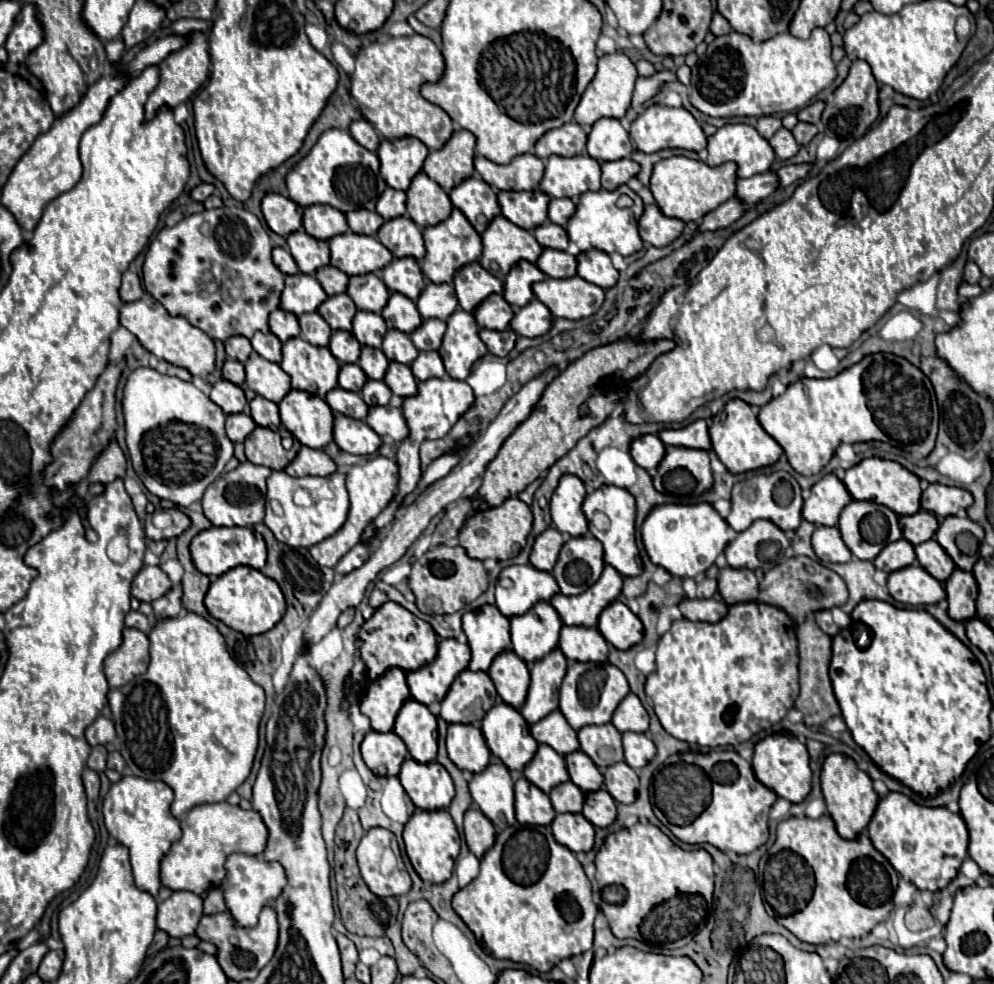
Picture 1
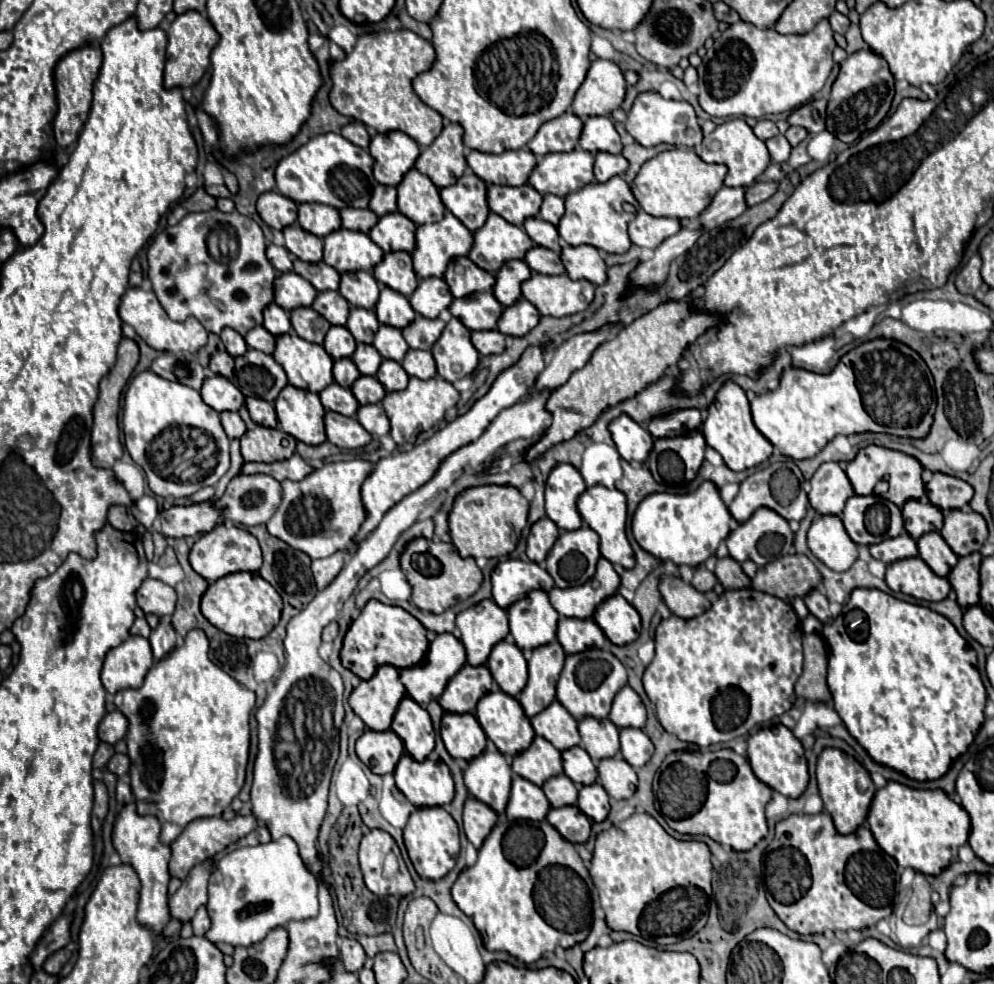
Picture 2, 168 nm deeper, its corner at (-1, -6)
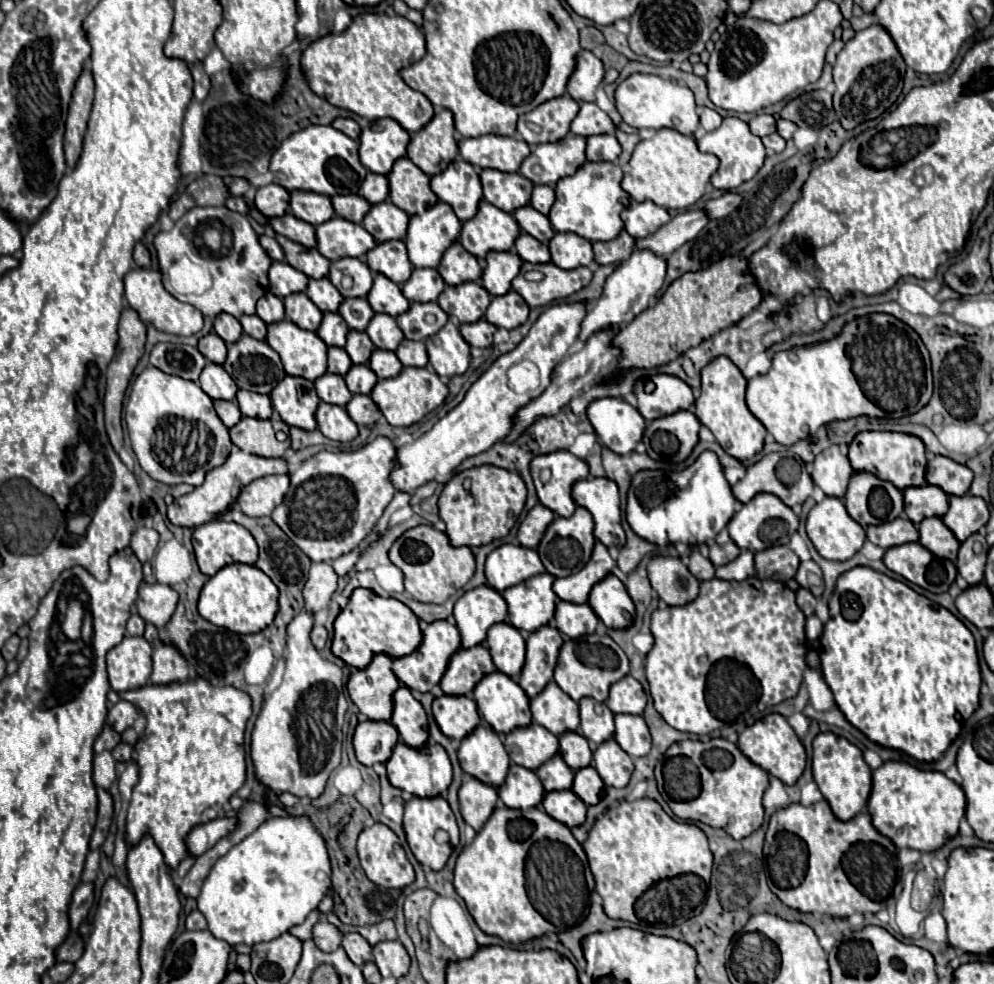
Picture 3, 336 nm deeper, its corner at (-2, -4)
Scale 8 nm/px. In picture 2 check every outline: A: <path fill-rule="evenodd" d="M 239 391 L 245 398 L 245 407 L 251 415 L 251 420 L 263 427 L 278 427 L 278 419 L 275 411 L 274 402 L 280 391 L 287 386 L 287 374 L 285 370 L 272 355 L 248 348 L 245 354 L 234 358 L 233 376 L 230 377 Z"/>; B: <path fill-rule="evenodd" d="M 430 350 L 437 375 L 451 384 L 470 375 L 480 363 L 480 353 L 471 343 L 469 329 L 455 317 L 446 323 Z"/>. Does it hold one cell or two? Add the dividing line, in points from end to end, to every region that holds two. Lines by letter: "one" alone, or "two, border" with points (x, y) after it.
A: two, border (246, 397), (259, 396), (273, 402)
B: one

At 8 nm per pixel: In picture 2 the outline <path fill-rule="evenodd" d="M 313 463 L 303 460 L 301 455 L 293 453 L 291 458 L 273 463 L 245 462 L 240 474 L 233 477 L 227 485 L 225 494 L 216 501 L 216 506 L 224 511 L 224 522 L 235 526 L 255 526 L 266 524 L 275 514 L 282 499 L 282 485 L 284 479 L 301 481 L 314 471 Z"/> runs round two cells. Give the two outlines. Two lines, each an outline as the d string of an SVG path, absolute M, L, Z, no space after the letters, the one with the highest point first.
M293 453L291 458L273 463L245 462L241 467L240 474L255 475L264 474L283 482L284 479L291 481L301 481L314 471L313 463L303 460L301 455Z
M237 474L227 485L225 494L216 501L216 506L224 511L224 522L235 526L255 526L266 524L269 518L275 514L282 499L282 485L277 479L269 475Z

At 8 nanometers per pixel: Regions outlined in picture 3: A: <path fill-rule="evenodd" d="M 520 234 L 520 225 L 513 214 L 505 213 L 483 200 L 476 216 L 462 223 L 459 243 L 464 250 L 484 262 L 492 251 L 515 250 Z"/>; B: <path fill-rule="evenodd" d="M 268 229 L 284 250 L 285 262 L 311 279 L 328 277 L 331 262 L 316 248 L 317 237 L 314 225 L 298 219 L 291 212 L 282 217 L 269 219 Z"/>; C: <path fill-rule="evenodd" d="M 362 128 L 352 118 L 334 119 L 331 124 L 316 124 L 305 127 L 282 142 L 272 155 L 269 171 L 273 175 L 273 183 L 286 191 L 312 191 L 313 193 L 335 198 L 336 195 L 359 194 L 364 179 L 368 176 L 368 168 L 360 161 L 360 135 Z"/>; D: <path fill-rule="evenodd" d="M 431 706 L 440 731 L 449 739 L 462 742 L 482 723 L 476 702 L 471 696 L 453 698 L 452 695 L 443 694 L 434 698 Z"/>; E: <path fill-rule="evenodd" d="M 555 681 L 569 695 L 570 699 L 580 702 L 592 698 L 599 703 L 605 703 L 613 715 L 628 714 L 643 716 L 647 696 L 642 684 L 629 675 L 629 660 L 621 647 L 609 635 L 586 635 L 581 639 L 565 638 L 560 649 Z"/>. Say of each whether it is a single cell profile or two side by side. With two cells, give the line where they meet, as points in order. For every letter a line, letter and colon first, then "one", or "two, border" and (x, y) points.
A: one
B: two, border (274, 233), (283, 234), (303, 246), (314, 248)
C: two, border (331, 124), (351, 138), (358, 140)
D: one
E: two, border (628, 674), (617, 680), (609, 688), (605, 702)

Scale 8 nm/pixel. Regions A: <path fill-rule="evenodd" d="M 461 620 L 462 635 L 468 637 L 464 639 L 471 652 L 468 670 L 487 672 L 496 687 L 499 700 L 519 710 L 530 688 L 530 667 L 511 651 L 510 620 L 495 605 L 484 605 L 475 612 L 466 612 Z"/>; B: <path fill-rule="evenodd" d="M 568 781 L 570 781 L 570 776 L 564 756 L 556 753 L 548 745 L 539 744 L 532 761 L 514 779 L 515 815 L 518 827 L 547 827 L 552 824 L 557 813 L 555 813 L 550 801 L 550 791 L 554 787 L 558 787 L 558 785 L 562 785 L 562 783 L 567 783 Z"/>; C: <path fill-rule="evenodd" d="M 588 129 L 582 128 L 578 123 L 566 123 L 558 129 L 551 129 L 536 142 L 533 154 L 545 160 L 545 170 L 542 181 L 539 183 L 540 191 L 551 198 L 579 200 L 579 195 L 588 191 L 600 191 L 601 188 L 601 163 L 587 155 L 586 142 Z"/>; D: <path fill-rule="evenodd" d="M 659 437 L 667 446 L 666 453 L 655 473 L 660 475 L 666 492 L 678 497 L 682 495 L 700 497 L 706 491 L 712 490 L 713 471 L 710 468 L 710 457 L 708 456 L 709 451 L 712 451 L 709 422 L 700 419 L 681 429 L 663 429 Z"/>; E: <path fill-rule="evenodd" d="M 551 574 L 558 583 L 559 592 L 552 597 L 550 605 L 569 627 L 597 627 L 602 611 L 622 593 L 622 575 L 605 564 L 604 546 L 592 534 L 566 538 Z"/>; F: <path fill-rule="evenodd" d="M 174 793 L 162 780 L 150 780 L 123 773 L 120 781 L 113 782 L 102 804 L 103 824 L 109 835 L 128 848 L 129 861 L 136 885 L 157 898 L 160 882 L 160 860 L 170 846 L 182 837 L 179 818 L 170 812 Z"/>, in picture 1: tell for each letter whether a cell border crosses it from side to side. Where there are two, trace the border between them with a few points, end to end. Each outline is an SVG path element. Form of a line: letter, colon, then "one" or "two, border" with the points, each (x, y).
A: two, border (510, 650), (507, 649), (500, 652), (493, 659), (487, 672)
B: two, border (519, 775), (523, 775), (548, 794)
C: two, border (585, 153), (574, 156), (551, 154), (545, 160)
D: two, border (667, 446), (686, 446), (708, 452)
E: two, border (605, 564), (597, 579), (588, 588), (578, 594), (569, 596), (559, 592)
F: one

